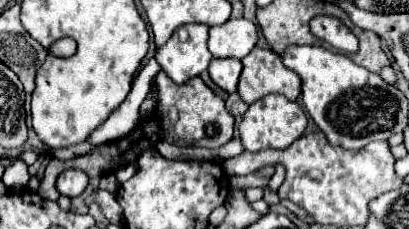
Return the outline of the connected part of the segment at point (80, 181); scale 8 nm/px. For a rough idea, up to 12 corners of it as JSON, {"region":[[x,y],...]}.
{"region":[[66,169],[56,181],[60,195],[70,199],[84,193],[88,175]]}

